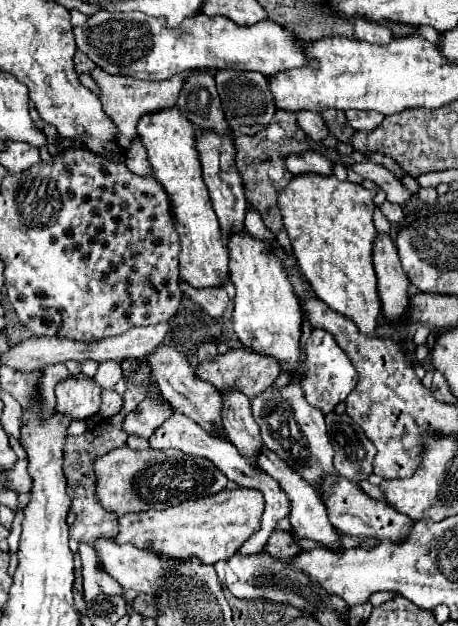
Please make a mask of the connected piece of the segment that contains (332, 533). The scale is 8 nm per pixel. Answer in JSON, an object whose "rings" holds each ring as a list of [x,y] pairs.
{"rings":[[[263,447],[259,459],[257,459],[257,465],[267,473],[271,475],[275,481],[279,481],[281,489],[287,493],[287,499],[291,501],[291,511],[289,511],[289,521],[293,525],[293,531],[297,537],[305,537],[305,539],[315,539],[315,541],[321,541],[325,543],[327,547],[331,549],[339,549],[337,545],[337,539],[339,539],[339,533],[333,529],[333,525],[329,523],[327,519],[327,507],[323,505],[321,501],[321,495],[315,487],[307,485],[285,461],[279,461],[279,457],[275,457],[275,453],[271,453],[269,449]]]}

